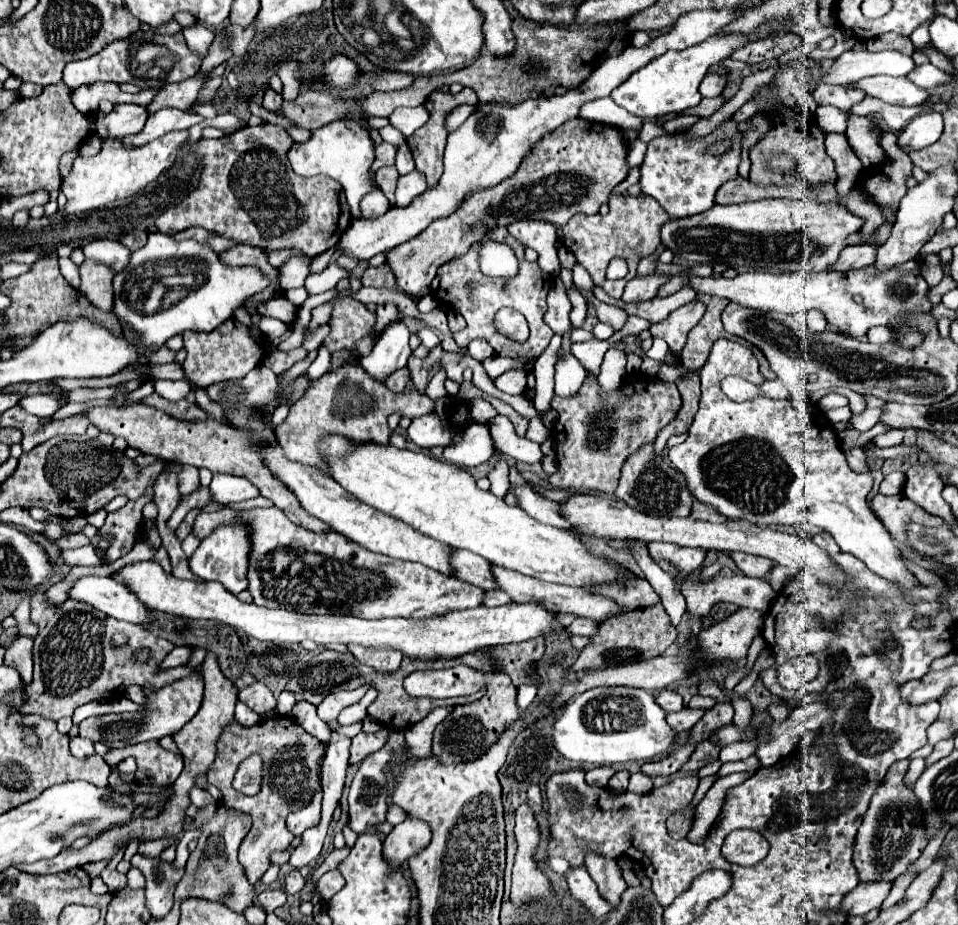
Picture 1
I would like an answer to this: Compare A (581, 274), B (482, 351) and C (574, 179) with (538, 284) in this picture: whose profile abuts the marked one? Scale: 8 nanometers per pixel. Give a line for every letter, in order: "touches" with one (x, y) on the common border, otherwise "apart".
A: apart
B: touches (486, 341)
C: touches (456, 257)

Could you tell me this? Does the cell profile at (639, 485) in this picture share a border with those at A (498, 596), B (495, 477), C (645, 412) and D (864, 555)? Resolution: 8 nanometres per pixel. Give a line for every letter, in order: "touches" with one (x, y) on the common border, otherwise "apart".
A: apart
B: apart
C: touches (624, 462)
D: touches (681, 472)

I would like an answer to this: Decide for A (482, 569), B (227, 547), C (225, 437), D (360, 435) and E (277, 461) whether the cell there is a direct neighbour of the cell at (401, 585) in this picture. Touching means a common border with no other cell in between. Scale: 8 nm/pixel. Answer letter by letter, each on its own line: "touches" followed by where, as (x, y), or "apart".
A: touches (468, 582)
B: touches (249, 542)
C: touches (299, 525)
D: apart
E: touches (391, 557)

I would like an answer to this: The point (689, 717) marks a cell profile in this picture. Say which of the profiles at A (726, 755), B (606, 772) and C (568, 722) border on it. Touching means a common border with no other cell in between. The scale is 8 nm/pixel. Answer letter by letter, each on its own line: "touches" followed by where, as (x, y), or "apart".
A: apart
B: apart
C: touches (669, 725)

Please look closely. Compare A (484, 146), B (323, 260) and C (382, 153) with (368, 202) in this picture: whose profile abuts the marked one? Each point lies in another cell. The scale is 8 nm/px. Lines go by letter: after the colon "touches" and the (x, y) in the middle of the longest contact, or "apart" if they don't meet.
A: touches (378, 216)
B: apart
C: apart

